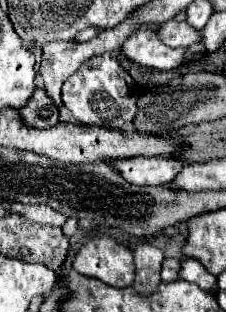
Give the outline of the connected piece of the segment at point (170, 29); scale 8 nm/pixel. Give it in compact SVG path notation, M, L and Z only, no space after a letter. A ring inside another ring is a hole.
M171 19L171 21L167 21L167 23L163 23L161 25L161 29L159 29L159 35L161 35L161 41L165 43L165 45L169 45L169 47L189 47L189 45L193 45L193 43L199 43L199 39L201 39L201 31L199 29L195 29L195 27L191 27L189 23L179 23L179 21L175 21L175 19Z

